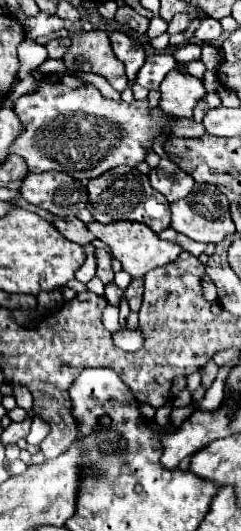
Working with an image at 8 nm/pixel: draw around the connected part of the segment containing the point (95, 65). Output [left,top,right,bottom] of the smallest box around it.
[62,31,128,91]

